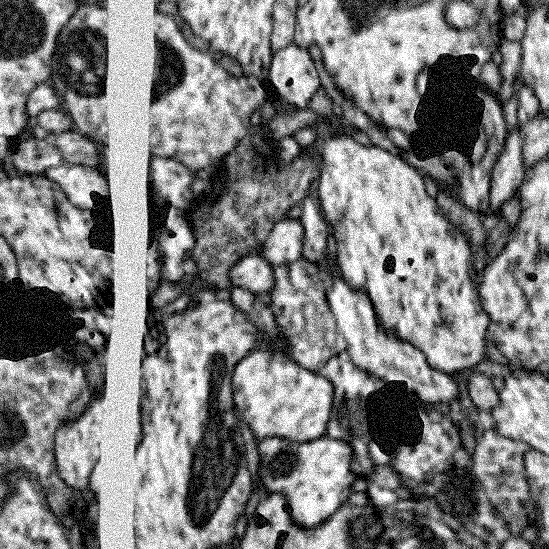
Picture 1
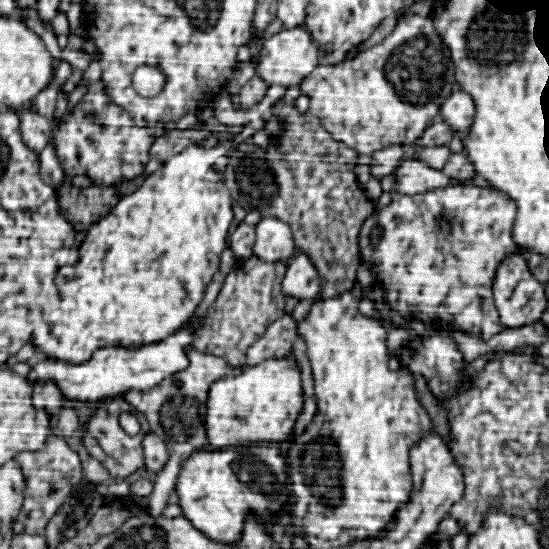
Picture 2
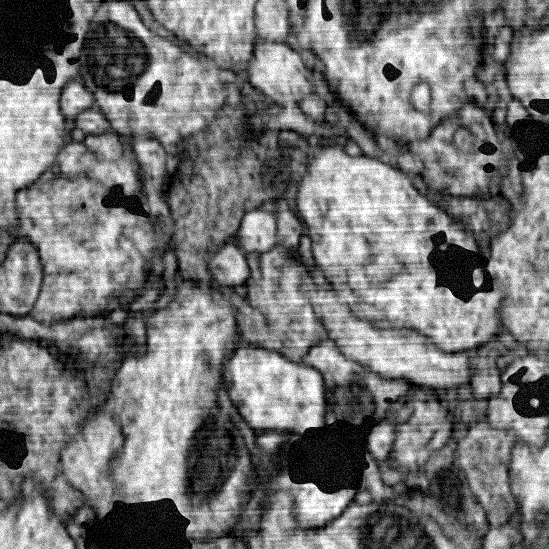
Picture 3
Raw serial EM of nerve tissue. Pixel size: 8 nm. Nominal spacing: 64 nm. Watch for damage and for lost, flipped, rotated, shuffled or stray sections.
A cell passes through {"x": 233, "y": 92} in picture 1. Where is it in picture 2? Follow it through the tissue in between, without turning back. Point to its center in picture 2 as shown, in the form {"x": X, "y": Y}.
{"x": 385, "y": 96}

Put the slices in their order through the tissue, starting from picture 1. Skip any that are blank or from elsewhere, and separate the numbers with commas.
1, 3, 2

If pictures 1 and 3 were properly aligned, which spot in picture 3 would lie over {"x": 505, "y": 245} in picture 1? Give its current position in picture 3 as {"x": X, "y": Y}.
{"x": 510, "y": 224}

